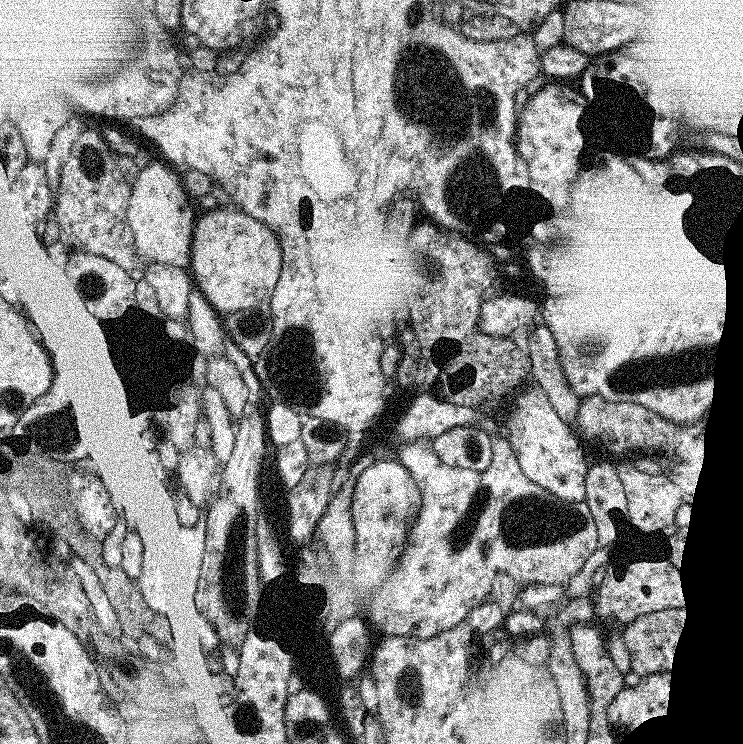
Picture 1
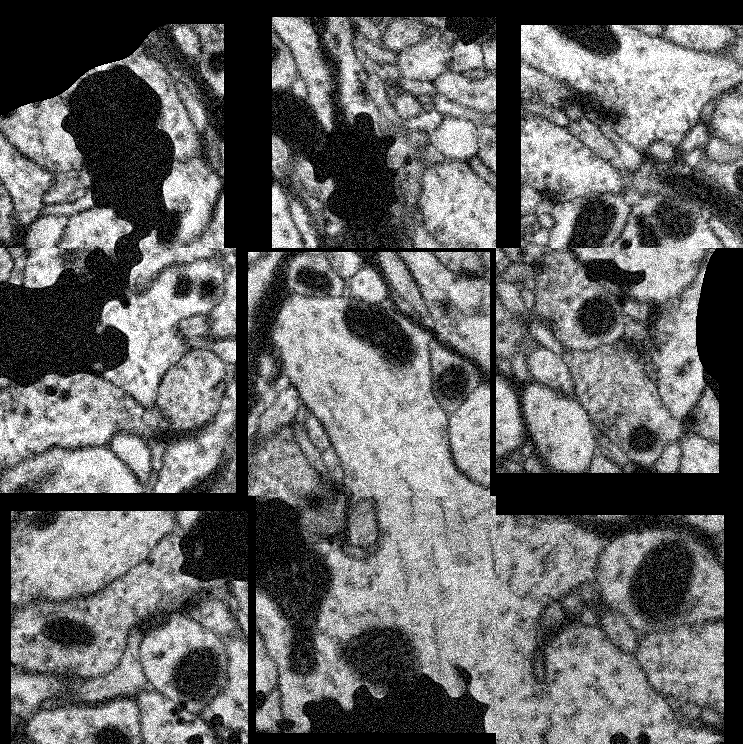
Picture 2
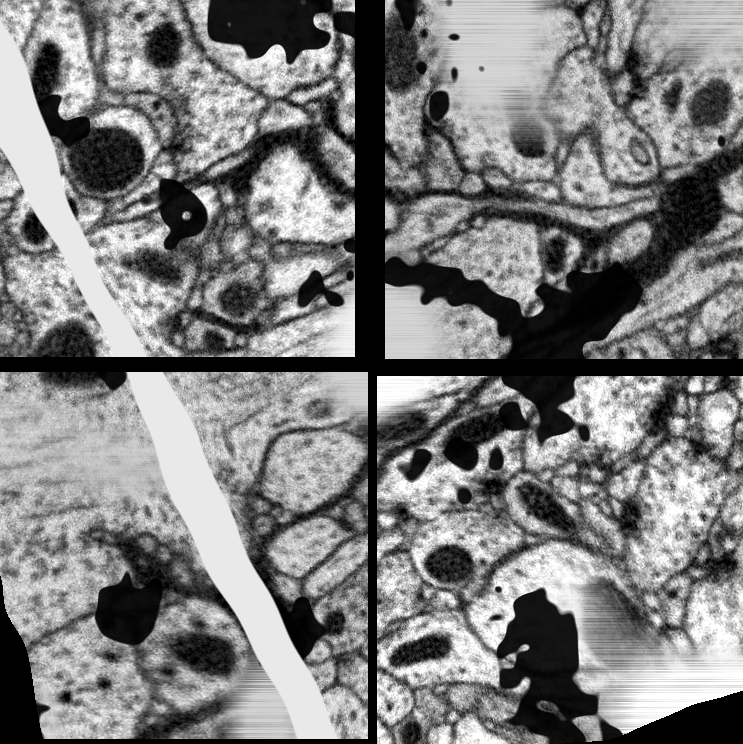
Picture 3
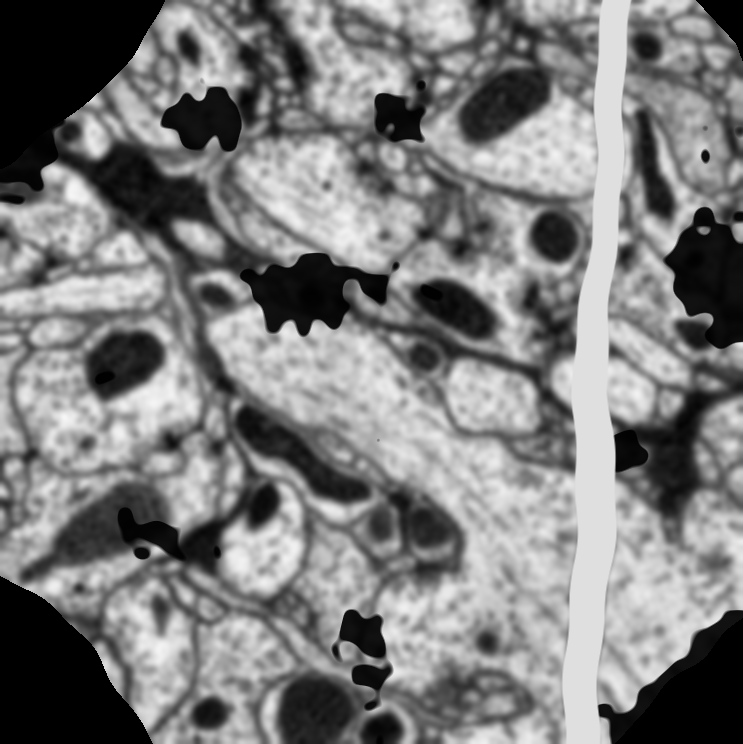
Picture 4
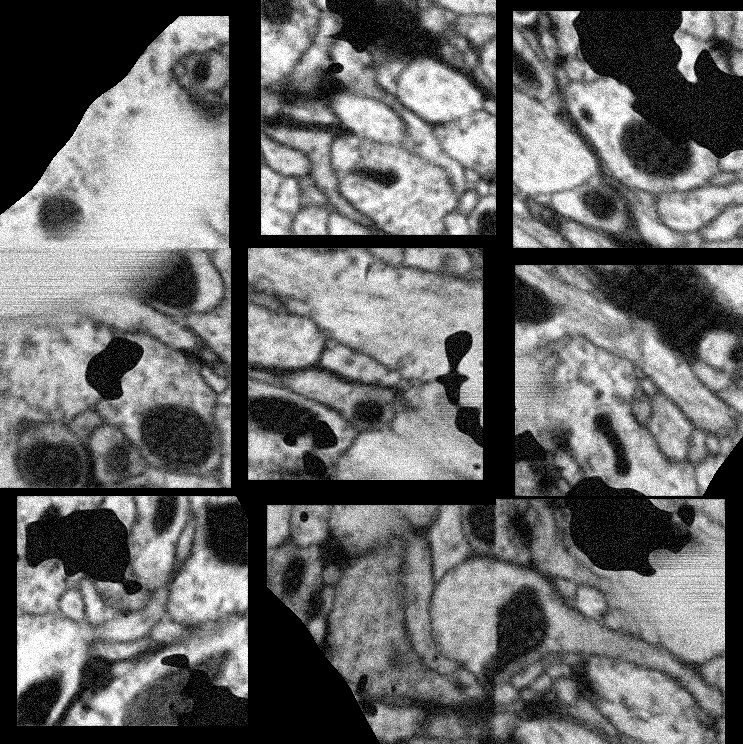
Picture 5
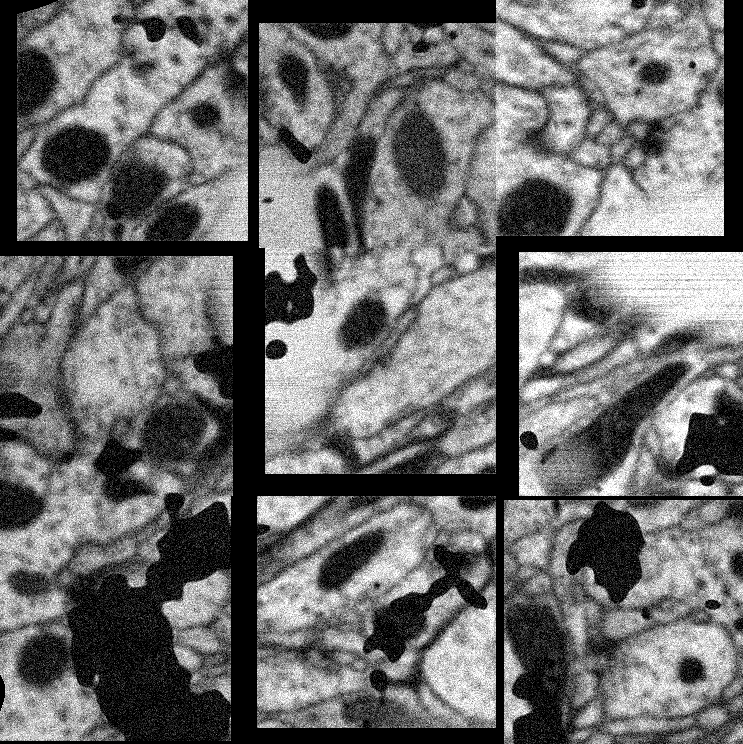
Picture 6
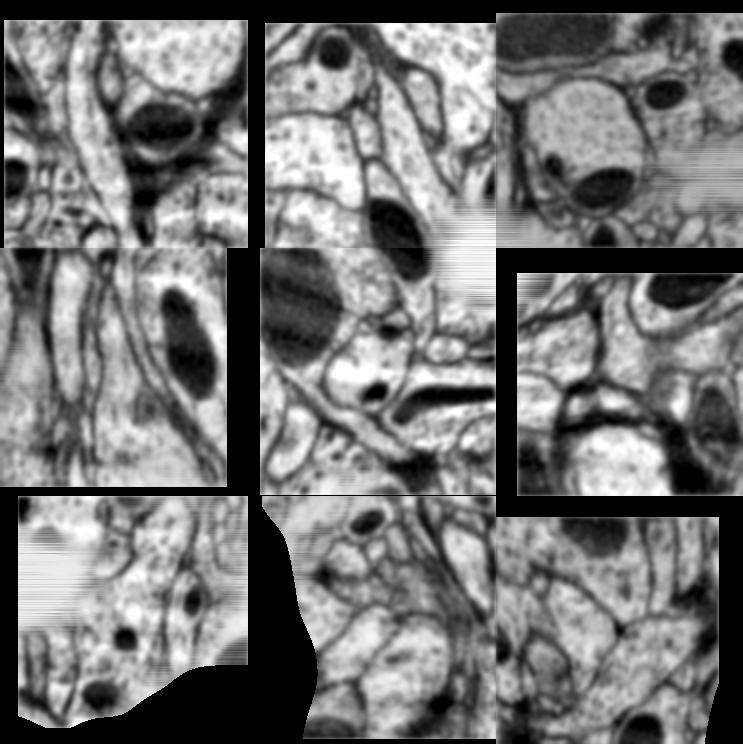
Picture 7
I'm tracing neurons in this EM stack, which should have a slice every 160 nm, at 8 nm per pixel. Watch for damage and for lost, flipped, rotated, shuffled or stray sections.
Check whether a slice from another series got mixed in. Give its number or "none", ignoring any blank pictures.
none

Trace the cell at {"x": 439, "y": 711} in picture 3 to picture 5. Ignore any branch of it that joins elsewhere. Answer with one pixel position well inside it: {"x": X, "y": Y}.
{"x": 298, "y": 578}

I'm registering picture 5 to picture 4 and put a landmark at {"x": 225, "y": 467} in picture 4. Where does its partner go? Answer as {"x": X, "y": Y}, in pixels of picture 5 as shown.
{"x": 548, "y": 37}

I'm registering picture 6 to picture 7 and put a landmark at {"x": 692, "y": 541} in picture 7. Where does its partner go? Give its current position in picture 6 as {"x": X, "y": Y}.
{"x": 405, "y": 58}

